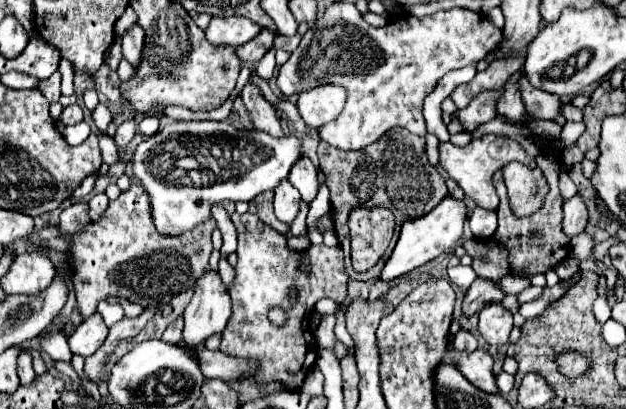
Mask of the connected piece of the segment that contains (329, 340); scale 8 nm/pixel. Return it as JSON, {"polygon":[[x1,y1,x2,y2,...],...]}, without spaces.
{"polygon":[[323,316,323,318,321,318,321,324,319,324,317,332,315,332,315,340,317,340,317,348,319,348,319,350,329,348,329,350,333,350,335,356,341,360,341,358,349,352,349,348,335,338,333,328,335,328,335,316]]}

